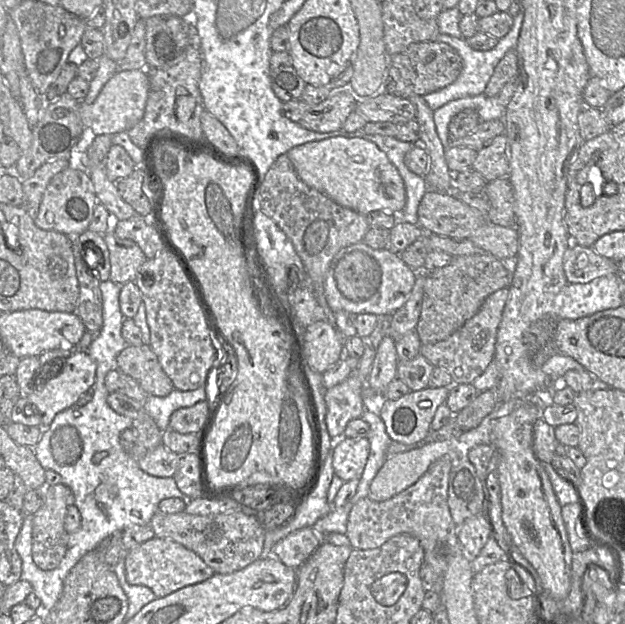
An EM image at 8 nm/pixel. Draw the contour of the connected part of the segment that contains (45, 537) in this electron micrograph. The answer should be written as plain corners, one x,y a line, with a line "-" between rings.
65,485
45,486
45,501
33,515
32,525
32,559
41,570
55,569
66,554
66,512

